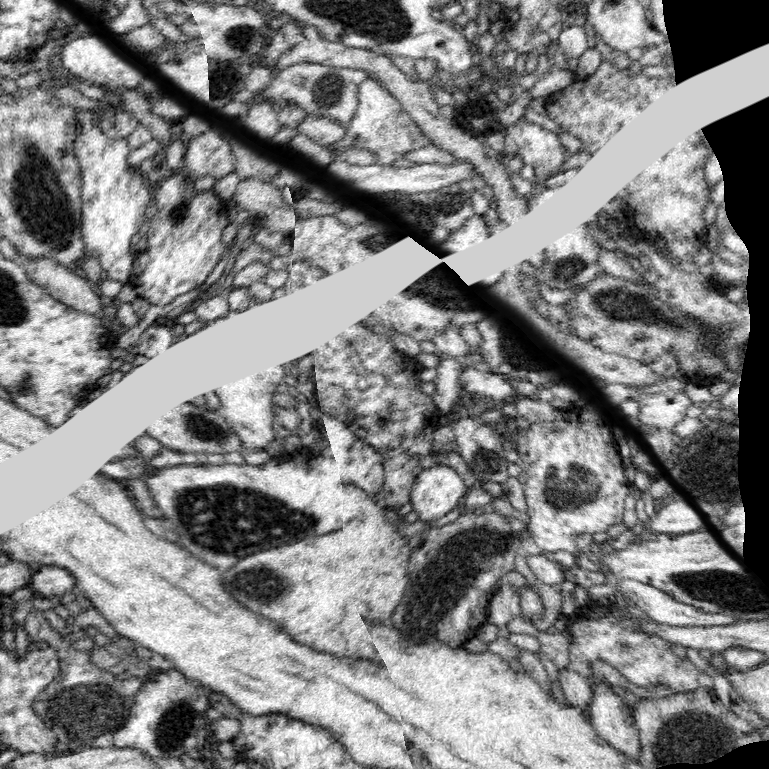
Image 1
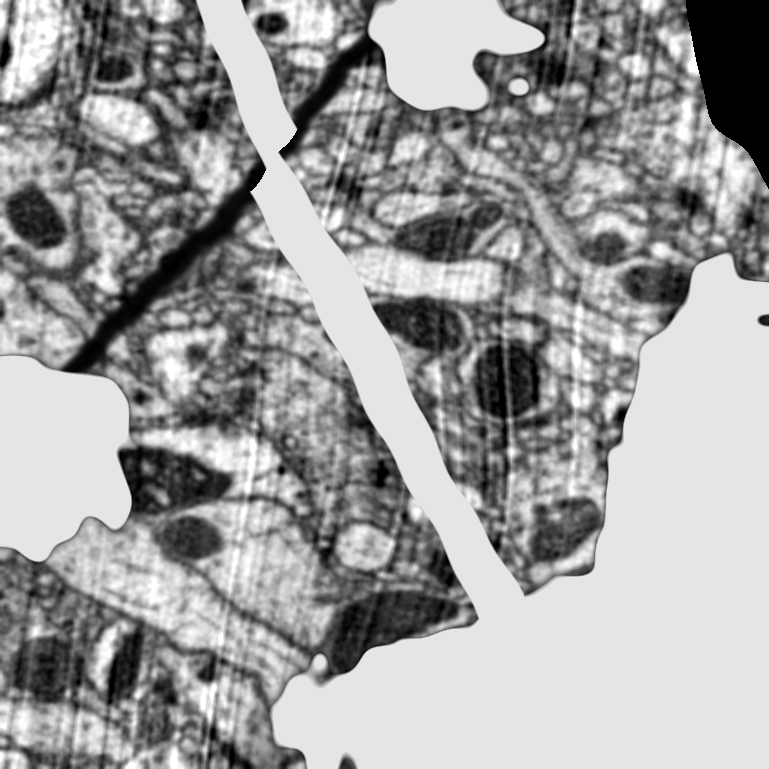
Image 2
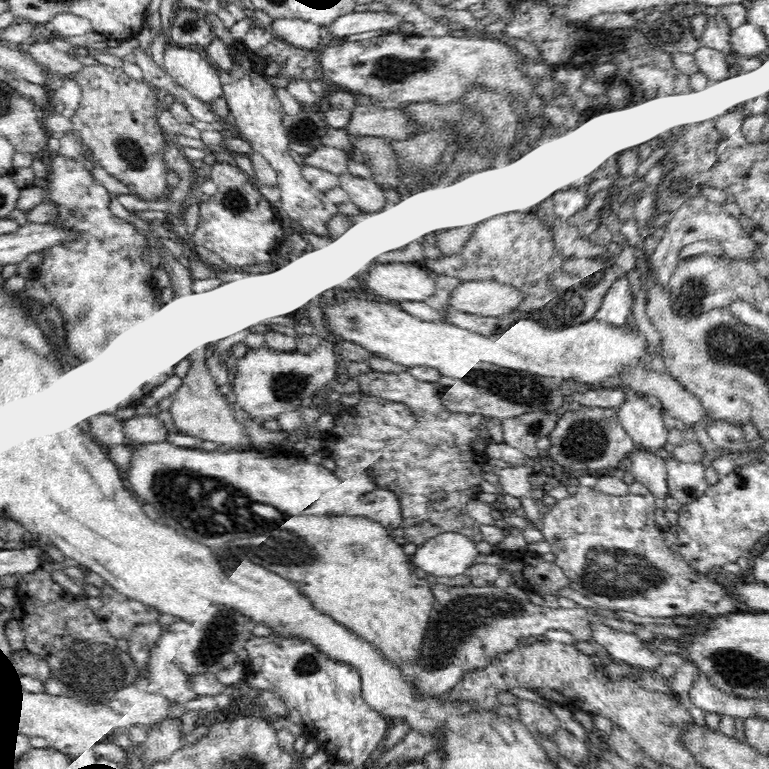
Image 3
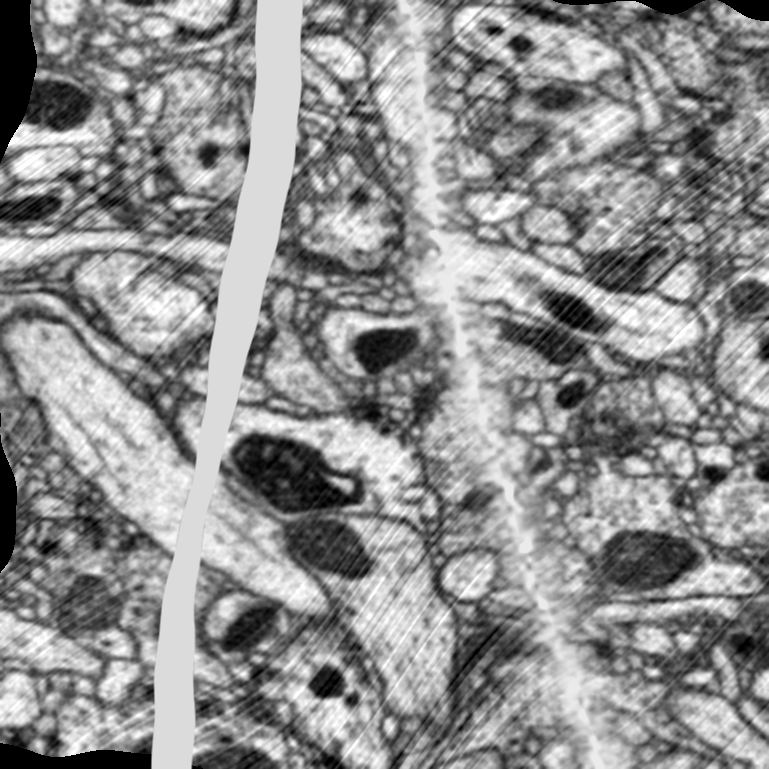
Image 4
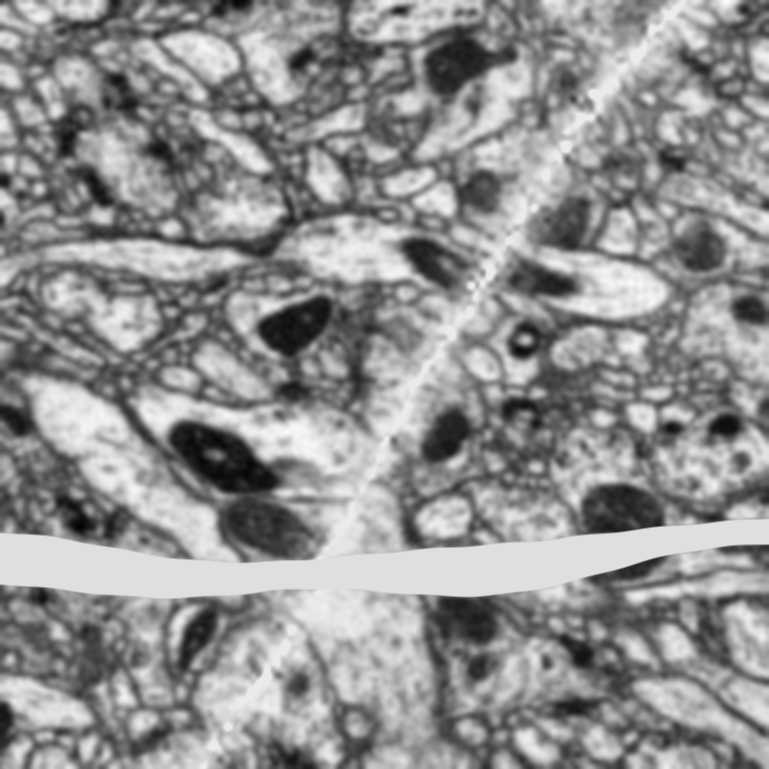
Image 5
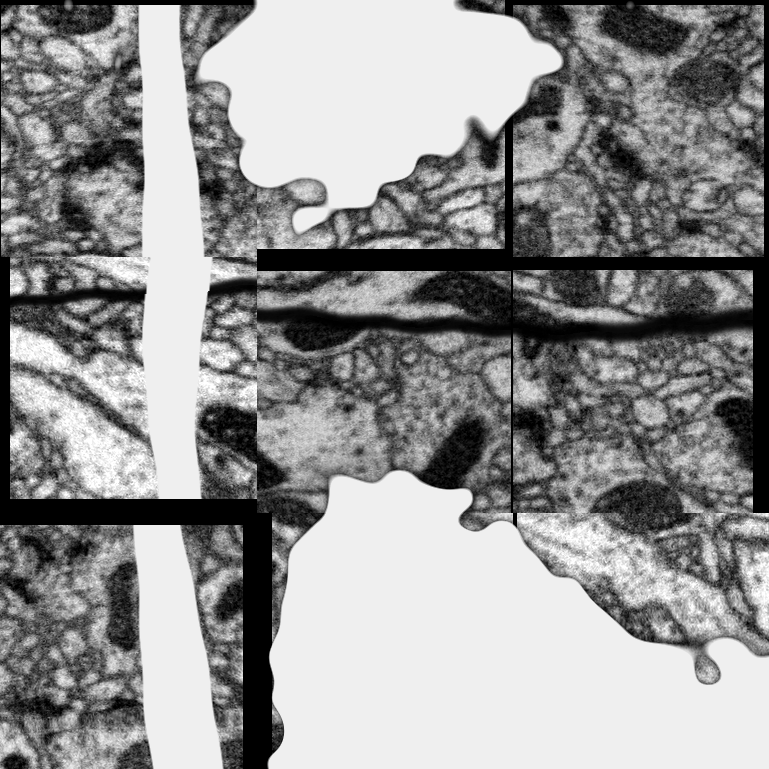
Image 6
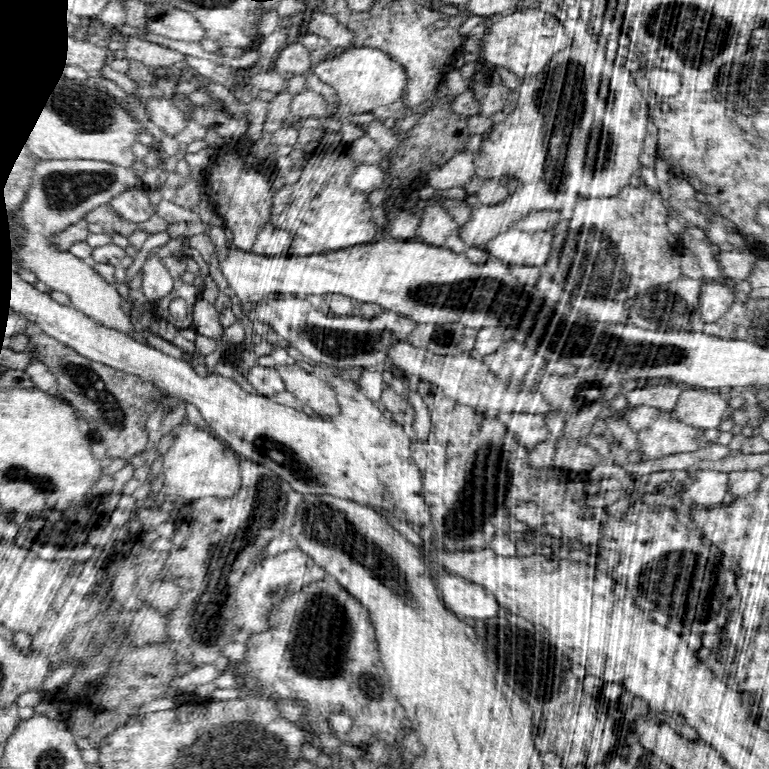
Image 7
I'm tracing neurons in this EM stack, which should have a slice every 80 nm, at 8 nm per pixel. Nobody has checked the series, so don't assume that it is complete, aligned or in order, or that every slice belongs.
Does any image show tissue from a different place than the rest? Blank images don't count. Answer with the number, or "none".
none

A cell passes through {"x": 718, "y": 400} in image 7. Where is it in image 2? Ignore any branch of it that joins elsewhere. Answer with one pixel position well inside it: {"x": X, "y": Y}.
{"x": 564, "y": 357}

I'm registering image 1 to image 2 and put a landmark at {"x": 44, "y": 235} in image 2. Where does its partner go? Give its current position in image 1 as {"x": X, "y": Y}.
{"x": 60, "y": 237}

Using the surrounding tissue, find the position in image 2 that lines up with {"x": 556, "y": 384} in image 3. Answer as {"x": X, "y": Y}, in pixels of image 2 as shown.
{"x": 455, "y": 314}

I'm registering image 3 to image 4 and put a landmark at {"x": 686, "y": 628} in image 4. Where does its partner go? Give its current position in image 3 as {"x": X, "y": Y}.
{"x": 673, "y": 648}

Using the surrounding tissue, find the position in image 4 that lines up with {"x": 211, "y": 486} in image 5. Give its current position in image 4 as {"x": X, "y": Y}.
{"x": 275, "y": 506}

